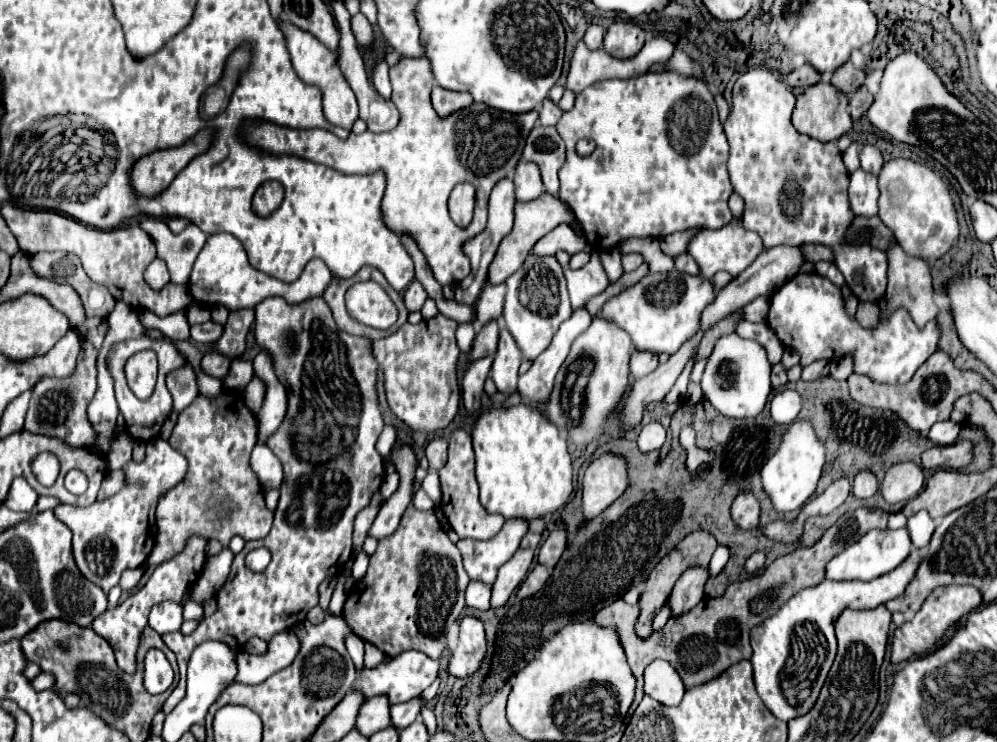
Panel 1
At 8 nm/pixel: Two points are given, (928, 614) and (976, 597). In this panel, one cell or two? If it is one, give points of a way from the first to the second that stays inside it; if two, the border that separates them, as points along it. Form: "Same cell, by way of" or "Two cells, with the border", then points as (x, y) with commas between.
Same cell, by way of (953, 612)

